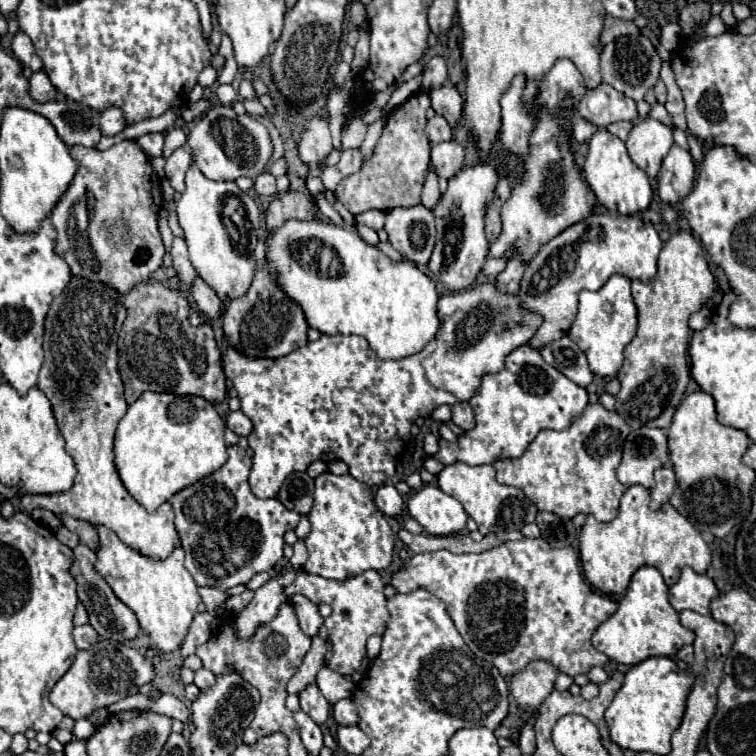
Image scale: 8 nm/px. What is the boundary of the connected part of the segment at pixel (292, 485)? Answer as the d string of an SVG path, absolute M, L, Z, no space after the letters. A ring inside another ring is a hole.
M294 472L292 476L288 476L288 480L284 480L278 492L278 500L288 510L296 510L300 516L306 516L310 512L314 502L312 496L314 496L314 480L306 472Z

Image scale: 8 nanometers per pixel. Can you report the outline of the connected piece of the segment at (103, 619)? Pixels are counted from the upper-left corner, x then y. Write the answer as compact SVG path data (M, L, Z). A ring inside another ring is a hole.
M78 544L76 550L74 550L74 566L72 566L72 570L70 570L70 574L72 574L72 576L76 578L76 582L78 582L78 598L80 598L80 602L82 602L82 604L86 606L86 610L88 610L90 626L92 626L102 638L106 638L106 640L116 640L116 642L120 642L120 644L124 644L124 642L128 642L128 640L134 640L134 638L142 632L142 628L140 628L140 624L138 624L138 620L136 620L136 614L134 614L124 602L120 602L120 600L116 598L116 594L112 592L112 588L106 584L106 580L104 580L100 574L96 574L96 570L94 570L94 560L96 560L94 550L90 550L90 548Z

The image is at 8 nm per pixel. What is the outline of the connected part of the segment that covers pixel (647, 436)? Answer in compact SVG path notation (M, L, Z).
M638 428L632 430L624 444L622 462L616 476L622 484L640 484L652 488L654 470L668 462L666 430L660 428Z

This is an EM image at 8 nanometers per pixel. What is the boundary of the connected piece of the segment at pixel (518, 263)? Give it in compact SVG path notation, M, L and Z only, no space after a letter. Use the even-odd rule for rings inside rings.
M512 256L512 258L508 260L506 270L498 274L496 284L498 284L500 288L504 288L504 290L516 294L518 288L520 288L520 280L522 280L522 276L524 276L524 268L526 268L526 262L522 260L522 256Z

